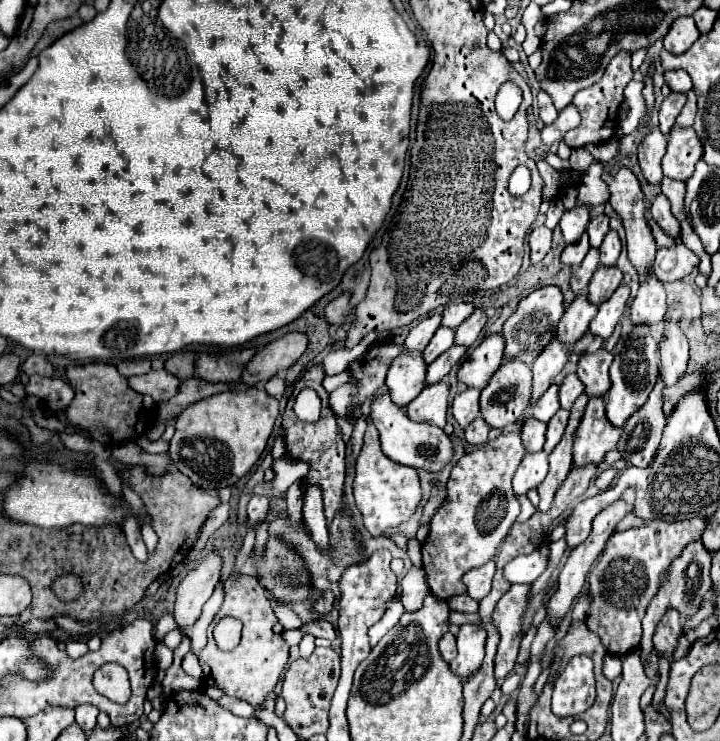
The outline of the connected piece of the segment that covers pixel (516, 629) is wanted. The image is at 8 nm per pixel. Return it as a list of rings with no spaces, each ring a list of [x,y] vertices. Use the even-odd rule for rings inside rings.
[[[511,585],[511,589],[499,599],[495,607],[495,625],[499,629],[501,641],[495,657],[495,679],[505,679],[515,665],[519,643],[521,643],[521,615],[527,607],[529,587]]]

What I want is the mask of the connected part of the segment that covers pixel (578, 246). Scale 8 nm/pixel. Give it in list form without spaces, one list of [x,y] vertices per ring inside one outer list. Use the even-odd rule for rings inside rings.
[[[583,233],[579,241],[569,243],[569,245],[563,249],[563,253],[561,253],[561,261],[563,261],[565,265],[577,267],[577,265],[583,261],[583,257],[587,255],[589,247],[591,247],[591,245],[589,245],[589,239],[587,239],[587,233]]]

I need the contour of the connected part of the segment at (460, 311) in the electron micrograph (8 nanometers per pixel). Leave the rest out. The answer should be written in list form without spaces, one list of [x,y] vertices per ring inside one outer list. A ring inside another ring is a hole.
[[[457,303],[457,305],[449,305],[445,311],[443,311],[443,321],[441,325],[445,327],[459,327],[471,313],[473,313],[473,303]]]

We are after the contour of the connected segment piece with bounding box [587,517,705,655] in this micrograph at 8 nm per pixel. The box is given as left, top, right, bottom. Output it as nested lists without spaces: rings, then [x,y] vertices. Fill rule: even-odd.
[[[703,517],[689,521],[651,521],[645,527],[617,531],[609,537],[603,555],[589,575],[589,591],[593,603],[587,615],[587,627],[597,633],[611,655],[621,655],[637,647],[641,641],[641,619],[651,595],[655,595],[669,563],[683,547],[701,537]]]

